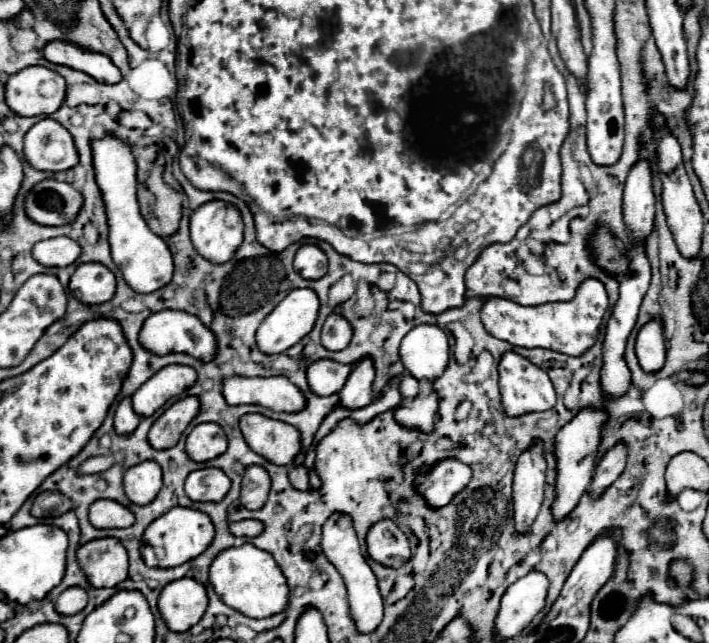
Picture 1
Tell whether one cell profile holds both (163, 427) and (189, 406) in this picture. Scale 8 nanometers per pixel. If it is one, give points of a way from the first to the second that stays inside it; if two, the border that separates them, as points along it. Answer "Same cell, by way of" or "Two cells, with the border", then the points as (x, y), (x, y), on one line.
Same cell, by way of (173, 416)

